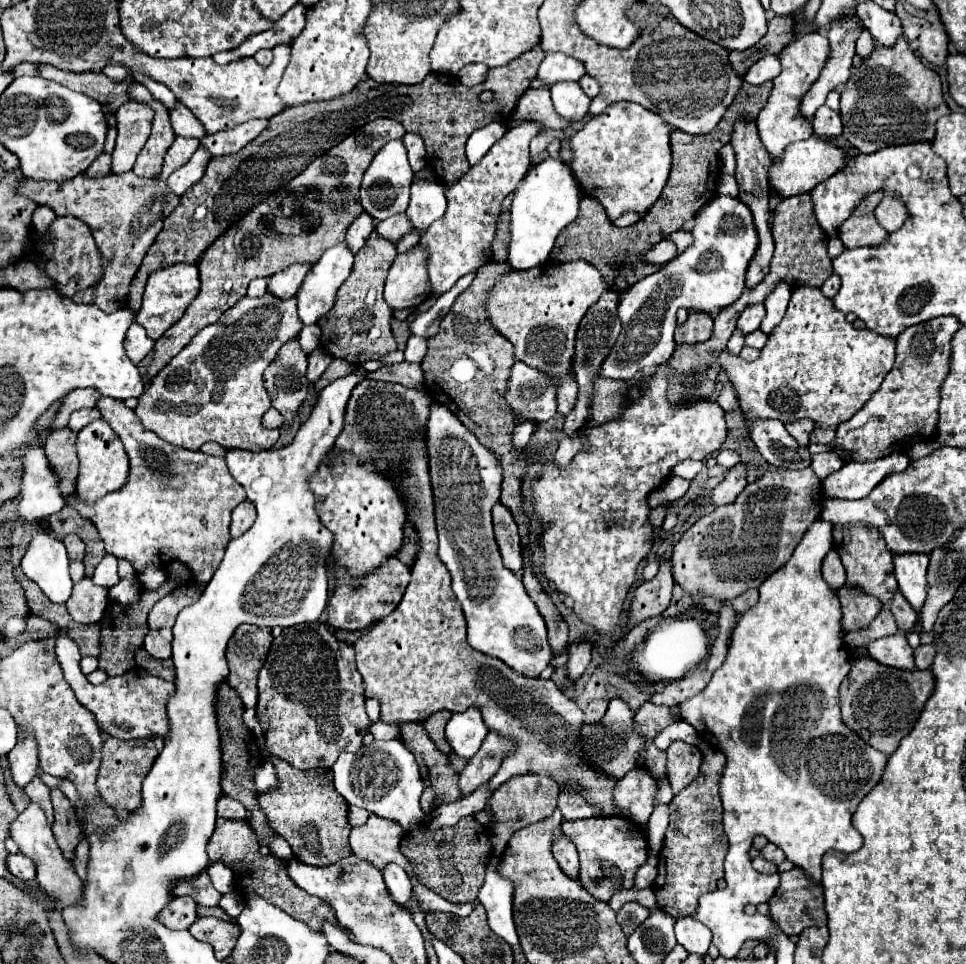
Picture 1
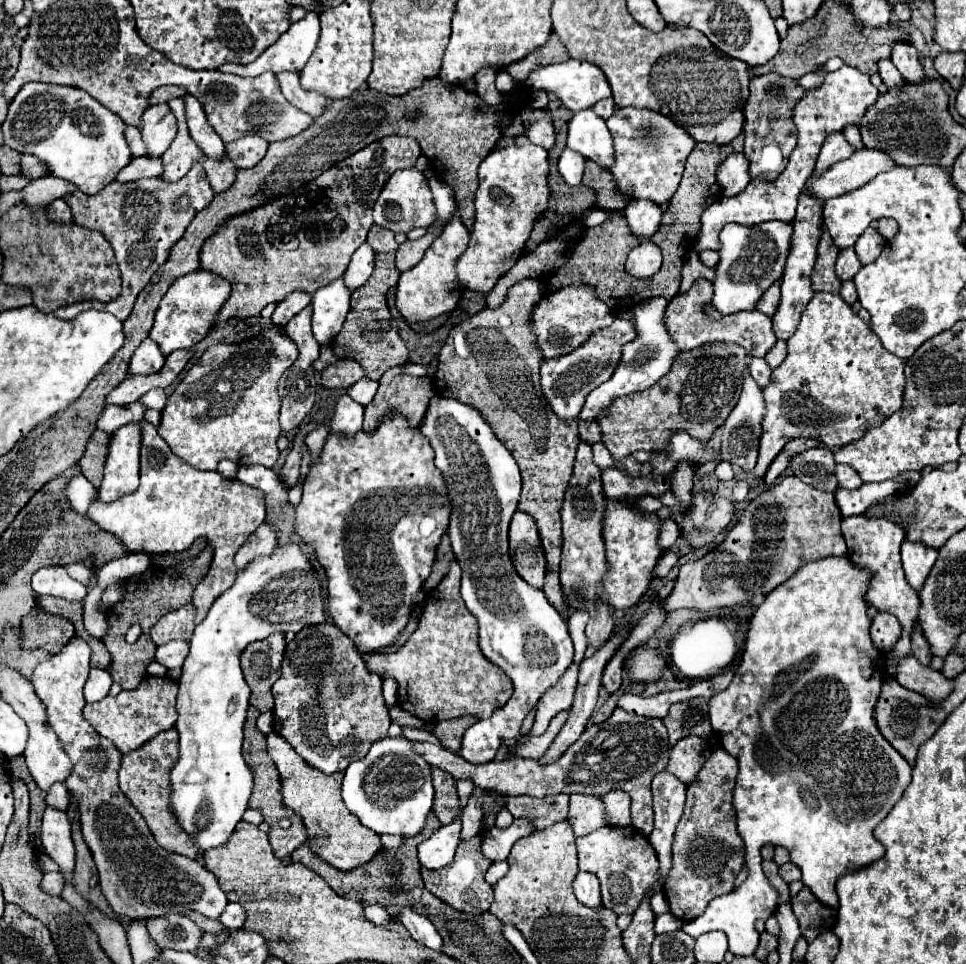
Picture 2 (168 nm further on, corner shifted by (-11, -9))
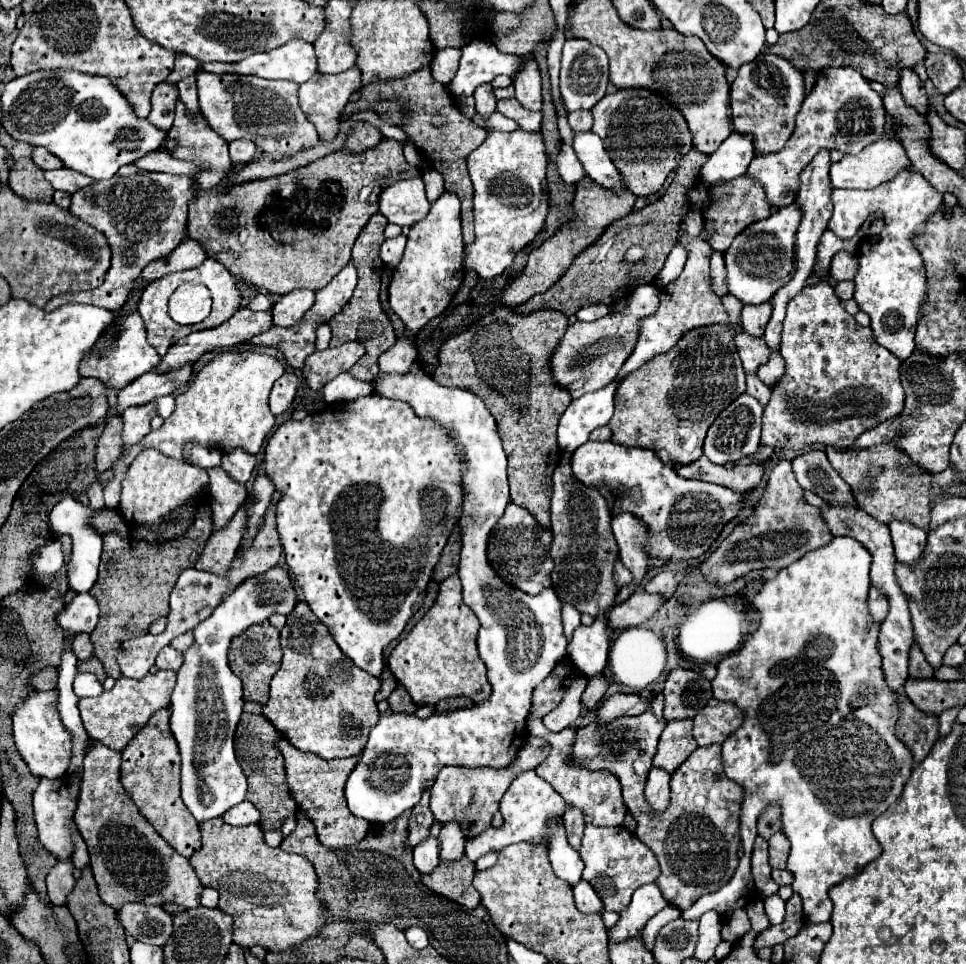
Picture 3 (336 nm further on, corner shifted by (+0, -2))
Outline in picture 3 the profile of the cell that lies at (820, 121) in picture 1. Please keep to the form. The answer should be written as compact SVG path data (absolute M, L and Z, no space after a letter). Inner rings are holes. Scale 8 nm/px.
M822 148L814 156L814 160L800 172L800 190L796 194L796 202L800 204L802 218L800 218L800 226L796 230L796 270L794 270L792 280L788 284L784 284L782 288L778 288L774 298L772 298L772 316L770 316L770 322L766 324L766 330L764 330L764 340L770 346L770 350L772 348L778 350L778 346L780 346L780 334L782 334L782 322L784 322L786 306L806 286L806 280L812 276L812 270L814 270L814 264L816 264L818 240L826 232L826 224L832 216L832 202L830 202L832 186L830 186L830 180L828 180L828 168L830 168L830 150Z

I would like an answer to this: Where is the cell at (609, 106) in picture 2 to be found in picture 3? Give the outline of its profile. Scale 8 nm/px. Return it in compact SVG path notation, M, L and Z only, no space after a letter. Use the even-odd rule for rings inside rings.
M576 110L568 114L568 124L572 130L590 130L592 128L592 110Z

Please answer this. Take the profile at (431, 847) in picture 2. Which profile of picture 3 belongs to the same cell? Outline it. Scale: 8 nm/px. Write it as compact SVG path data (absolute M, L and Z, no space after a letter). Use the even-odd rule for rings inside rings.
M428 836L414 846L414 866L418 868L418 872L428 874L438 866L438 862L440 862L438 836Z

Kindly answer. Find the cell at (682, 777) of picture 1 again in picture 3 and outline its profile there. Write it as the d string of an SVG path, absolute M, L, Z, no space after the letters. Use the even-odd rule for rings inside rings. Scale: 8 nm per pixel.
M672 720L660 736L654 766L672 774L696 748L698 744L692 736L692 720Z

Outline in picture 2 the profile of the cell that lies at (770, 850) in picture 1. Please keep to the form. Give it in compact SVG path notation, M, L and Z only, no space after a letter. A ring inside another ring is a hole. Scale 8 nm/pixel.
M785 863L779 867L779 875L787 881L787 883L793 883L793 881L799 881L801 879L801 871L797 865L793 863Z

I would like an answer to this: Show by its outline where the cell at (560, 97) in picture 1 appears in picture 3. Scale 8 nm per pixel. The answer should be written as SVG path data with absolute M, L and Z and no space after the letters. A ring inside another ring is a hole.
M574 132L574 142L572 148L582 162L586 174L596 180L598 184L612 188L612 190L624 190L622 176L616 172L616 166L612 164L610 156L604 150L604 144L596 132Z

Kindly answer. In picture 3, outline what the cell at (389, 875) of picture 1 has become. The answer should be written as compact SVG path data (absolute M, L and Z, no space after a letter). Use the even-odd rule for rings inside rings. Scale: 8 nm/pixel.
M410 926L404 934L406 934L406 940L410 946L414 946L414 948L426 948L428 946L428 934L422 928Z

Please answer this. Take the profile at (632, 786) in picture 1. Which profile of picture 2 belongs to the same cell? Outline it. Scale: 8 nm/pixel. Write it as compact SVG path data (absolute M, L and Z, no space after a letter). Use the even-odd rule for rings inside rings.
M611 791L599 797L603 805L607 807L607 823L615 827L627 827L629 825L629 795L625 791Z

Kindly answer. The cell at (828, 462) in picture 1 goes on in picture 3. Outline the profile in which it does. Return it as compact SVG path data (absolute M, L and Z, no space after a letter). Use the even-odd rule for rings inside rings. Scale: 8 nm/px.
M878 444L876 448L864 450L836 450L828 446L826 454L832 468L852 488L856 506L886 524L890 520L904 520L912 526L928 528L930 474L924 472L918 464L912 464L912 460L902 456L902 452L890 448L890 444Z

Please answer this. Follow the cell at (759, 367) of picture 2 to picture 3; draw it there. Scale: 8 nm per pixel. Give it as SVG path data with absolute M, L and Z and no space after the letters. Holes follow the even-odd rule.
M746 374L746 384L748 384L748 394L752 394L760 404L766 404L770 398L770 388L756 376L756 374Z

